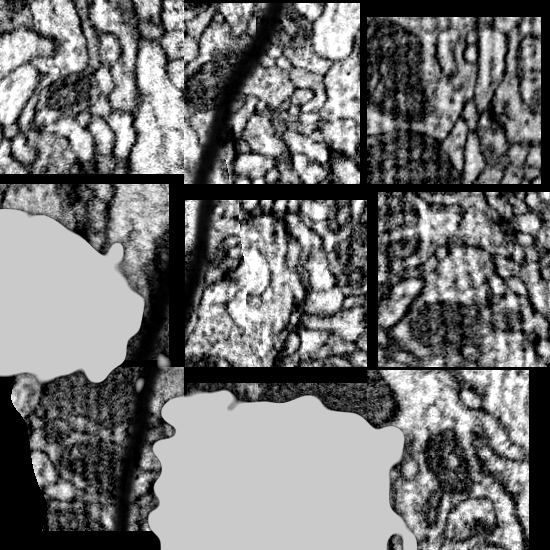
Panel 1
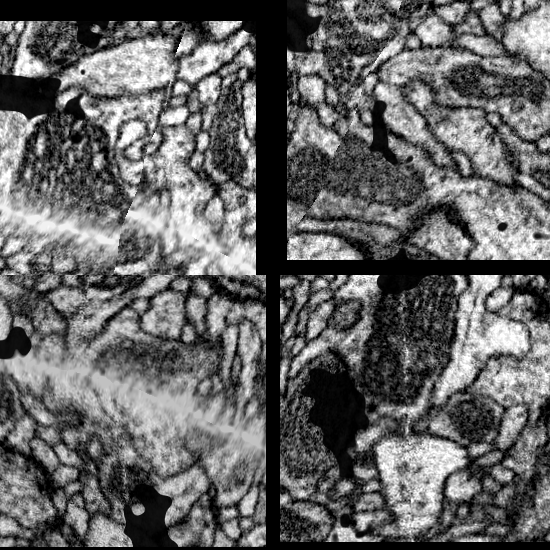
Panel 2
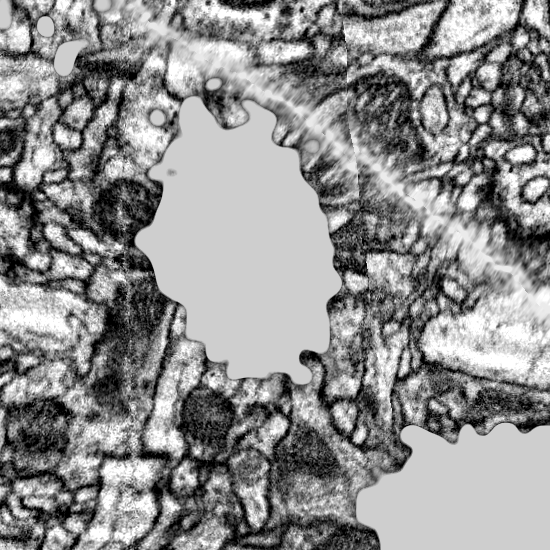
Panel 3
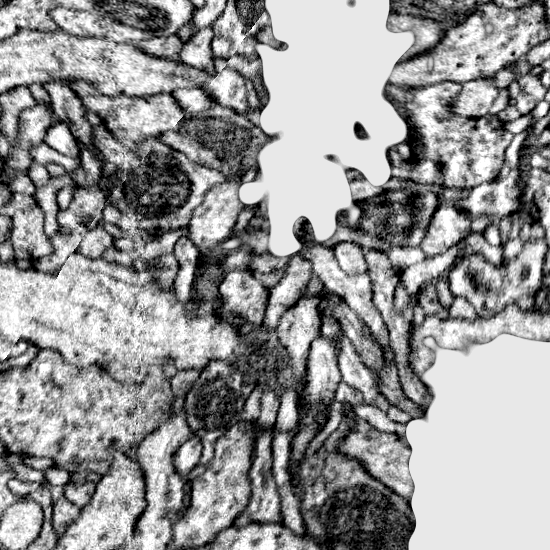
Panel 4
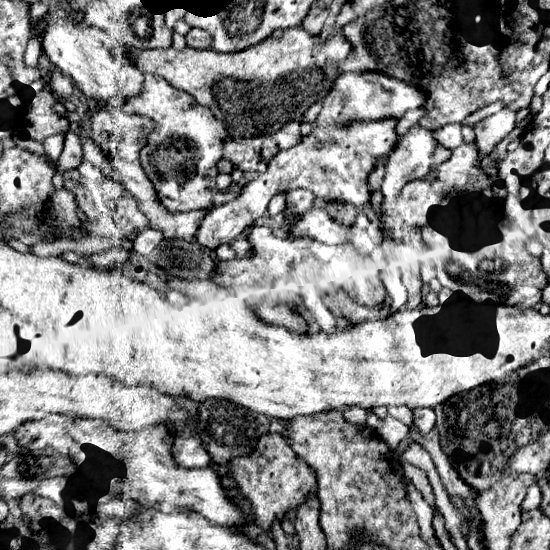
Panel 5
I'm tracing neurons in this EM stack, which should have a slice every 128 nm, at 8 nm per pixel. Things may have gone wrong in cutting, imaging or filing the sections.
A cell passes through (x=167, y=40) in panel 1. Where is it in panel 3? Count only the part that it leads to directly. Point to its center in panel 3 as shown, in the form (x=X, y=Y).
(x=78, y=115)

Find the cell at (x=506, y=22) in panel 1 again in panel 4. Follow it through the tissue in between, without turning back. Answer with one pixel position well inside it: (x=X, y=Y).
(x=532, y=92)

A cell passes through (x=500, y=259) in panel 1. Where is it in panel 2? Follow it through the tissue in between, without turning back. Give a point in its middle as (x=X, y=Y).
(x=472, y=26)

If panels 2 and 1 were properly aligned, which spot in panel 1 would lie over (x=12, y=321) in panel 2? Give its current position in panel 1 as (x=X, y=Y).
(x=113, y=25)

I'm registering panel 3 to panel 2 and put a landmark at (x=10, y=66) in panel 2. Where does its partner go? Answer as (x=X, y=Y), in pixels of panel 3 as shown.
(x=336, y=48)

